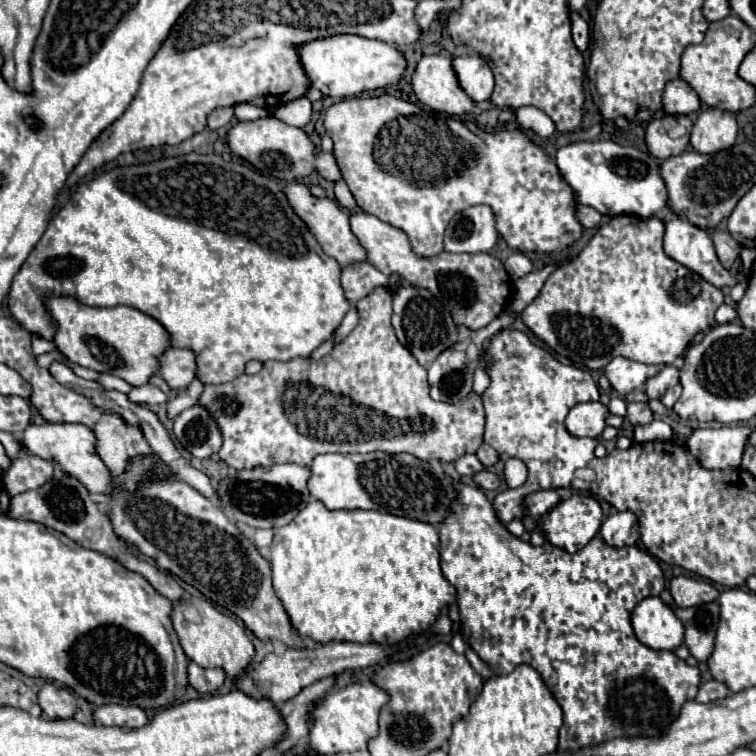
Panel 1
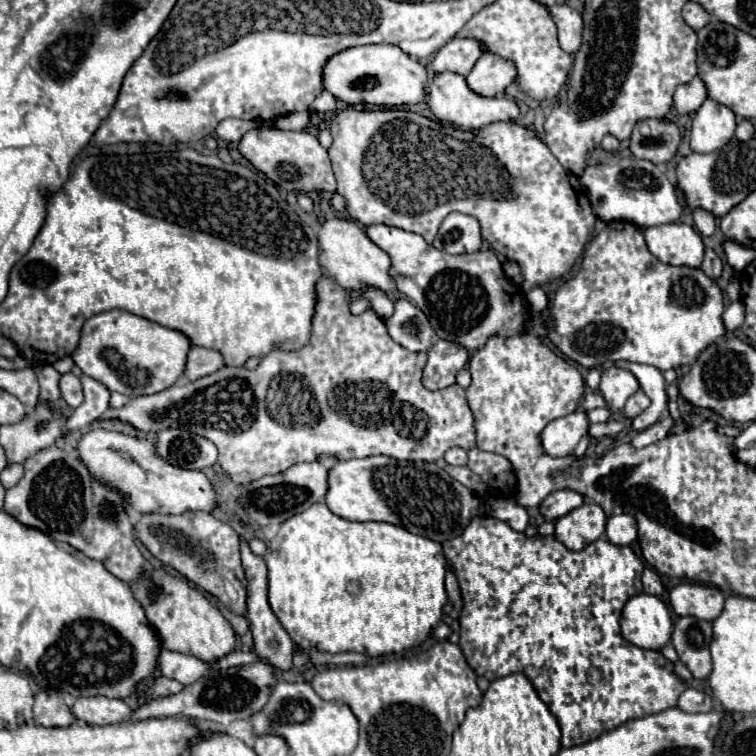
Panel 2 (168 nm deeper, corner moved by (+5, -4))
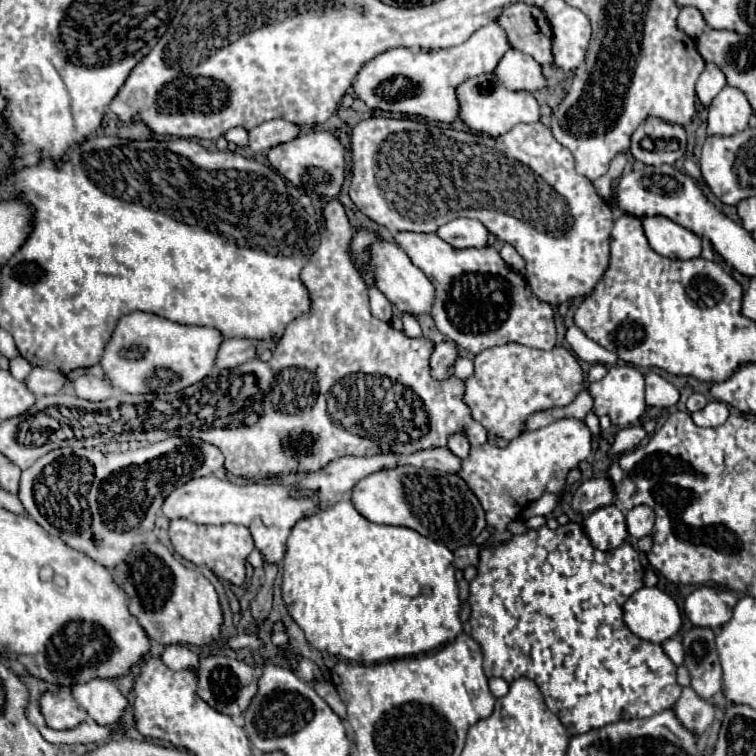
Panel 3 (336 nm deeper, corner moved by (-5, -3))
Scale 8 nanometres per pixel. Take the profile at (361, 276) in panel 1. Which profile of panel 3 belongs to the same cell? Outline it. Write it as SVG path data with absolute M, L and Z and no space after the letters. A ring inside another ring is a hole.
M404 315L404 333L408 337L422 337L422 329L412 315Z

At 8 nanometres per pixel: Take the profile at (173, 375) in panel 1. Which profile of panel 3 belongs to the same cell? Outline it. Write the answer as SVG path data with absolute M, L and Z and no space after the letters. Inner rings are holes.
M232 337L232 339L224 339L220 351L218 351L218 359L216 359L216 367L218 369L234 369L250 359L256 357L256 349L258 349L258 341L256 339L246 339L246 337Z

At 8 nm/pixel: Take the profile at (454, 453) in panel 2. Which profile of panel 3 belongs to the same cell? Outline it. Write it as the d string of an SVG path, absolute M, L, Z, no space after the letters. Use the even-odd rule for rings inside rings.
M458 431L458 433L450 435L450 441L448 441L448 449L450 449L450 451L456 455L456 457L460 457L460 459L468 457L468 451L470 451L470 443L468 443L468 437L466 437L466 433L464 433L464 431Z

